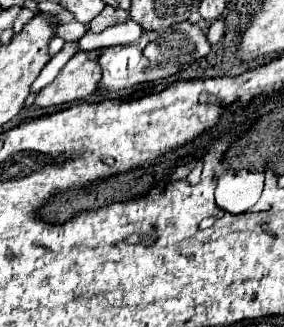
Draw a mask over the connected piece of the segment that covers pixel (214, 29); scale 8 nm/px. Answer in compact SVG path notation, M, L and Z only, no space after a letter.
M218 19L218 21L214 21L214 23L210 25L210 29L208 29L208 33L206 33L208 43L210 43L210 45L218 43L218 39L222 37L222 33L224 33L224 21L222 21L222 19Z

